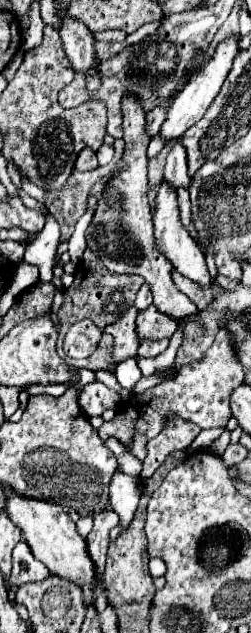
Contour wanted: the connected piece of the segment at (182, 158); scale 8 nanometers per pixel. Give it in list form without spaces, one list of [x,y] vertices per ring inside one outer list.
[[[182,144],[172,146],[168,160],[166,160],[166,168],[164,168],[164,178],[174,188],[190,186],[190,176],[188,176],[188,166],[186,166],[186,150]]]

